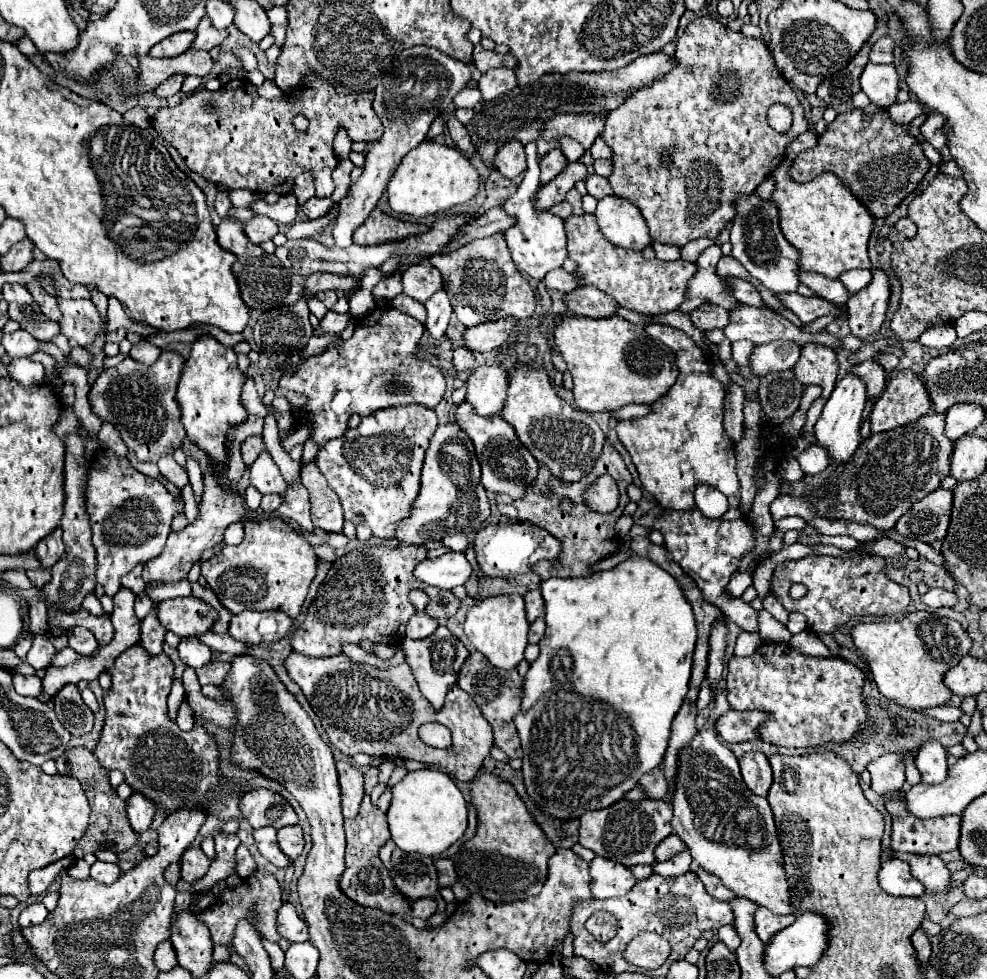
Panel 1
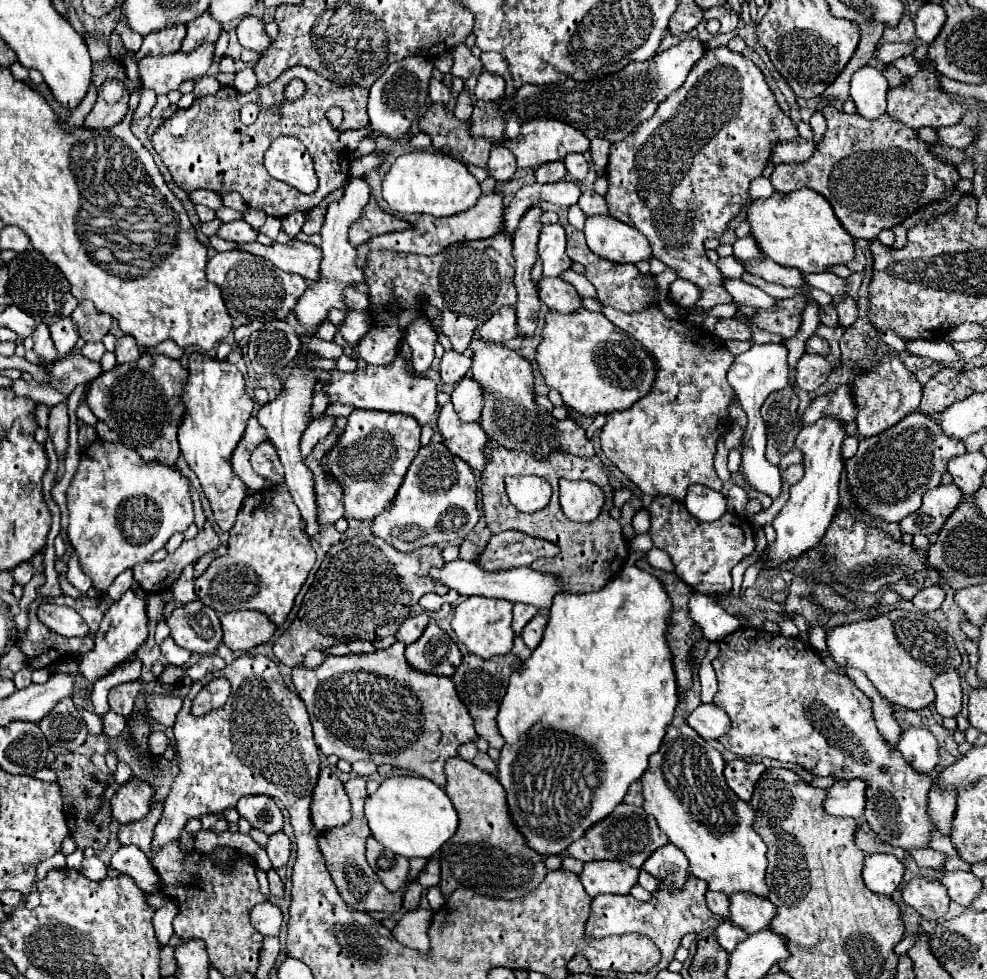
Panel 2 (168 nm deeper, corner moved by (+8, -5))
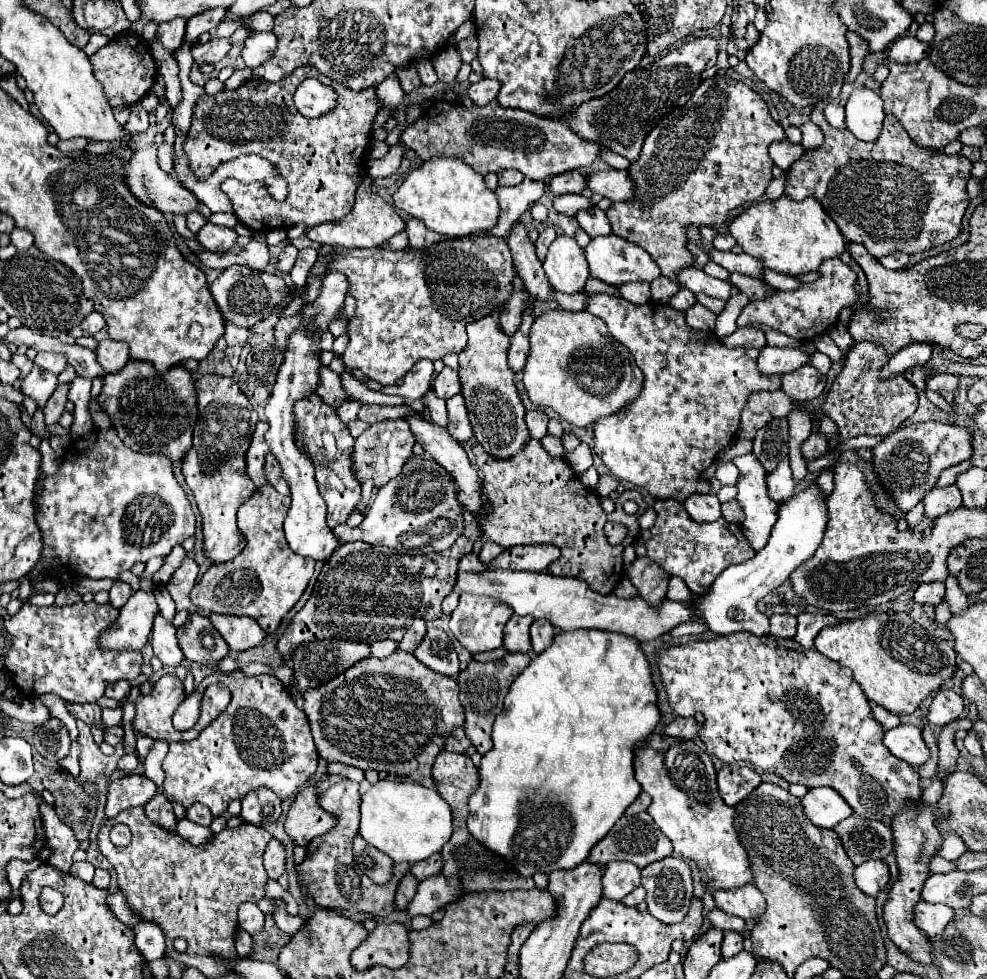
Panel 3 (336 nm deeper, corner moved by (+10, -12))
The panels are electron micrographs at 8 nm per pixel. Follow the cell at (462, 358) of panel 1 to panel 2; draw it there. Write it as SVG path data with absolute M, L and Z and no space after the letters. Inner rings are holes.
M446 351L442 361L440 361L440 377L442 383L448 385L456 385L460 379L464 379L470 371L470 357L466 355L458 355L454 351Z

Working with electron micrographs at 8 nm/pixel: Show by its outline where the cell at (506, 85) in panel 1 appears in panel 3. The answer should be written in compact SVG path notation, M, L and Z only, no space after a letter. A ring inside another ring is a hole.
M482 78L480 82L470 84L468 94L470 94L470 98L472 98L472 102L474 102L476 106L486 106L488 102L492 102L492 100L498 96L500 86L502 86L502 84L500 84L498 80Z

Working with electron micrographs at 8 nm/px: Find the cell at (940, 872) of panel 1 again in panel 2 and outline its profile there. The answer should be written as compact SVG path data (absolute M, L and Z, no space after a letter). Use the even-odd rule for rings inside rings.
M924 877L912 879L908 887L902 891L902 899L926 921L936 921L944 917L950 903L944 885L936 885L934 881L924 881Z

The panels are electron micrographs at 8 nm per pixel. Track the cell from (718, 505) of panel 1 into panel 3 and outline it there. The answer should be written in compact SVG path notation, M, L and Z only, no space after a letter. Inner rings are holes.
M690 494L684 500L684 508L696 522L714 522L722 516L716 494Z

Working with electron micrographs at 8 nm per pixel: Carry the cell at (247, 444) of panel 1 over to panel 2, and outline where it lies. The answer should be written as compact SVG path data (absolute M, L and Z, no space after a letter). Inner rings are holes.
M262 443L252 451L252 467L256 469L258 475L272 481L274 485L284 483L284 467L272 443Z

